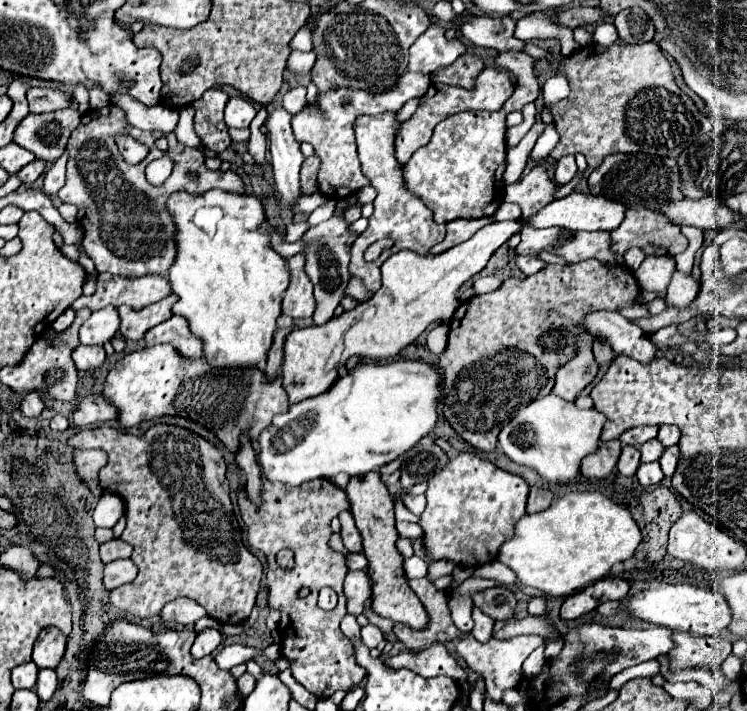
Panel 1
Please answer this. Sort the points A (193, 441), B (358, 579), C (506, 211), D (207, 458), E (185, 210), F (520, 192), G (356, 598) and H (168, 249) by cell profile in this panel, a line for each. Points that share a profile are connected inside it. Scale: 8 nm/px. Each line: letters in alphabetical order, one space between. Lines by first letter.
A D
B G
C
E
F
H

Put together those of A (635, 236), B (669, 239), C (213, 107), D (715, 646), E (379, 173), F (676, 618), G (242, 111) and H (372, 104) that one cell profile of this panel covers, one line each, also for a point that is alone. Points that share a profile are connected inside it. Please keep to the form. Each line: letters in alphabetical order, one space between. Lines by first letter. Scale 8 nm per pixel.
A B
C
D
E
F
G
H

